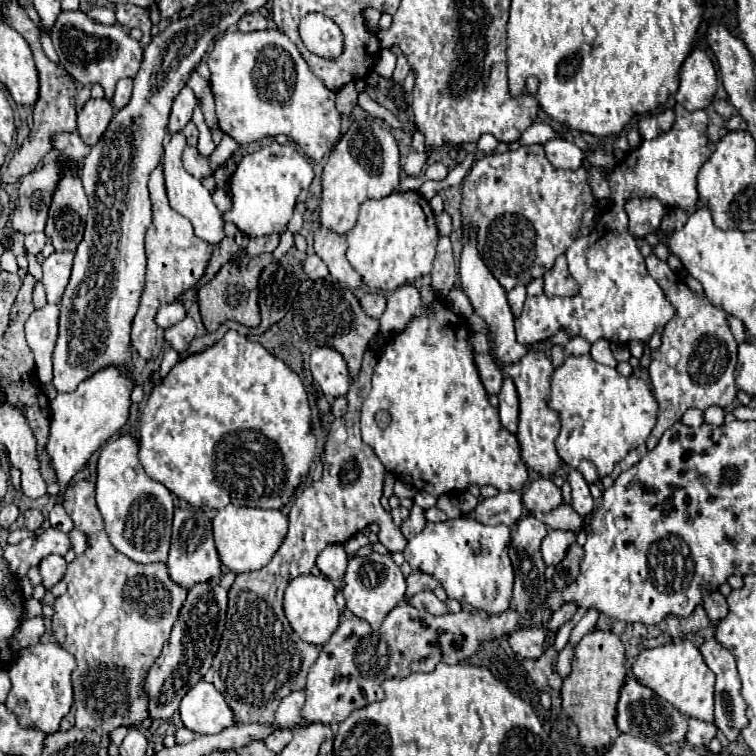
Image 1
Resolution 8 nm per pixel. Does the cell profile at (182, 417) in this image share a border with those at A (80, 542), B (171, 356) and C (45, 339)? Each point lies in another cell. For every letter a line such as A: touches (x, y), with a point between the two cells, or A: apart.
A: apart
B: touches (170, 370)
C: apart

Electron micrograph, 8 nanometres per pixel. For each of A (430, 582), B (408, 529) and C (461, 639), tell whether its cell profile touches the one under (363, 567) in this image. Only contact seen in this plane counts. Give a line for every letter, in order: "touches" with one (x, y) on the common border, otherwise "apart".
A: touches (405, 588)
B: apart
C: touches (382, 621)

